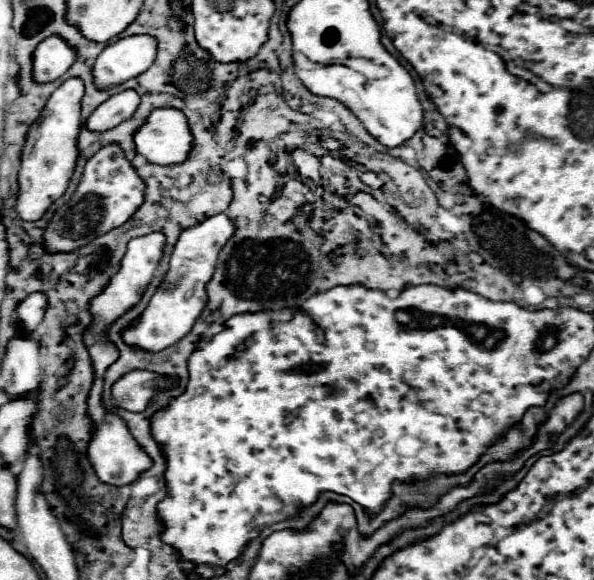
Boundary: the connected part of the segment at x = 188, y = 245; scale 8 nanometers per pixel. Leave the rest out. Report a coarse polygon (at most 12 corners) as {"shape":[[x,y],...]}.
{"shape":[[235,225],[181,231],[165,283],[121,333],[155,353],[191,331]]}

